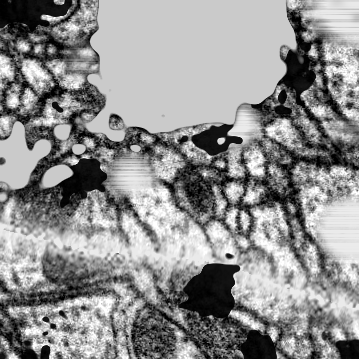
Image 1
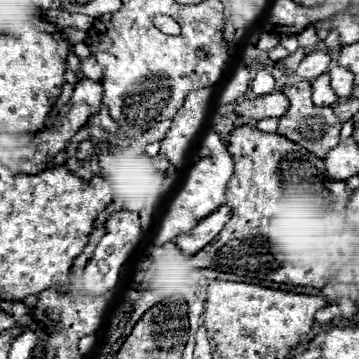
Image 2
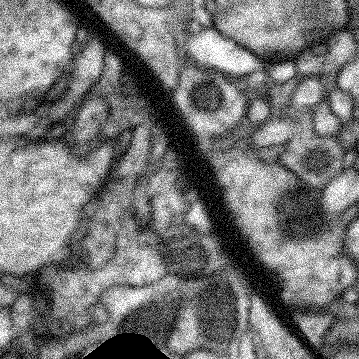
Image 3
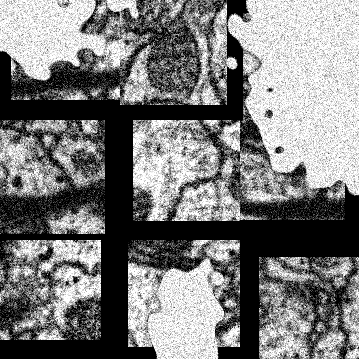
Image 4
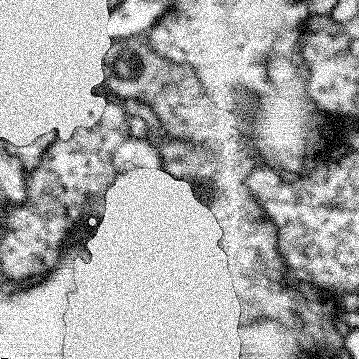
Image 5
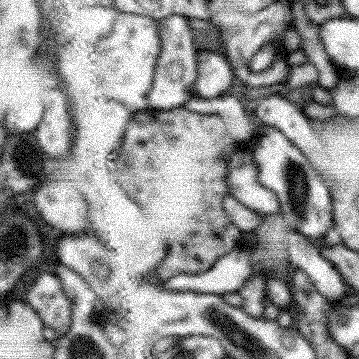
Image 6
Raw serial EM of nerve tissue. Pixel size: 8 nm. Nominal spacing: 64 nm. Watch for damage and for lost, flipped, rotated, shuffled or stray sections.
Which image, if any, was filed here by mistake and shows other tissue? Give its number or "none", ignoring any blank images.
6

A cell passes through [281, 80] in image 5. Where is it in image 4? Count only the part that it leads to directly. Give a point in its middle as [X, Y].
[326, 358]

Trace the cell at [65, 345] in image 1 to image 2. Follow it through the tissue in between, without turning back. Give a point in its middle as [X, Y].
[249, 325]

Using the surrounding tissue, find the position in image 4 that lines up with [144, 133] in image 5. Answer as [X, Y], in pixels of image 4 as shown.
[107, 19]

